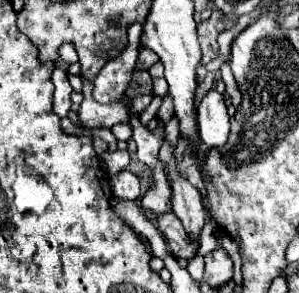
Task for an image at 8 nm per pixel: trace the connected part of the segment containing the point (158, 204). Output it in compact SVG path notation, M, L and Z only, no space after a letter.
M162 168L154 170L154 188L150 188L148 194L142 198L142 206L144 210L152 210L154 214L170 210L170 188L166 184Z

